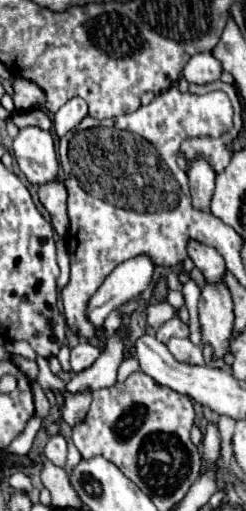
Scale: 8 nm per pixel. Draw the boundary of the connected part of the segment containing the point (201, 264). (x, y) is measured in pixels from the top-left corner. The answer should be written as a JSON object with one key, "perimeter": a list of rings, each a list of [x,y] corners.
{"perimeter":[[[191,240],[187,244],[187,254],[193,260],[193,264],[203,272],[207,282],[217,282],[225,274],[225,262],[215,248]]]}

